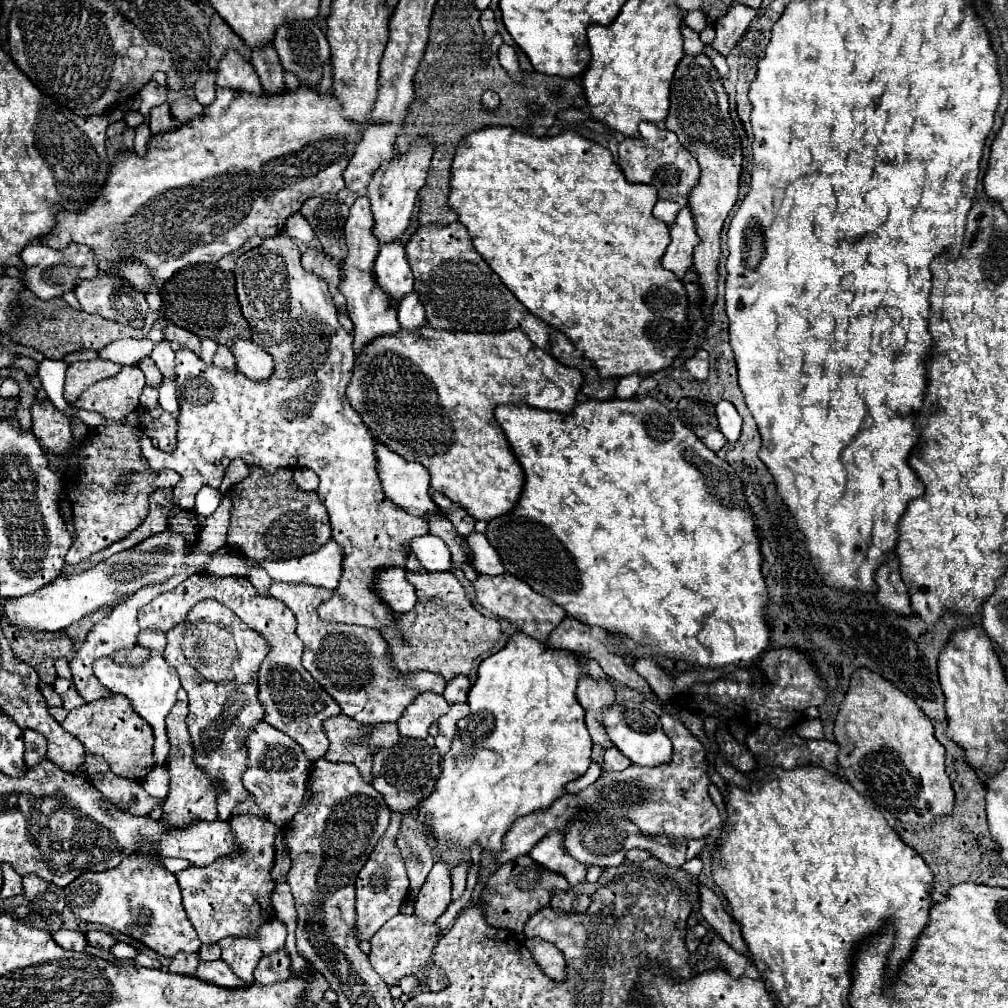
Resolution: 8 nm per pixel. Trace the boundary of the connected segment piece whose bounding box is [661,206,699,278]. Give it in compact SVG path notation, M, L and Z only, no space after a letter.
M685 206L673 226L671 226L671 244L667 246L667 252L661 260L663 268L675 272L679 278L683 278L685 270L689 270L693 262L693 248L699 244L699 236L695 230L693 212L689 206Z

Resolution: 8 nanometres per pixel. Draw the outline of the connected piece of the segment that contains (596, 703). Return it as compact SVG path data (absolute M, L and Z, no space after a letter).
M583 674L577 684L577 700L585 710L585 722L591 734L593 744L601 744L605 748L611 746L609 736L603 728L601 708L611 706L615 702L615 690L607 680L597 680L589 674Z

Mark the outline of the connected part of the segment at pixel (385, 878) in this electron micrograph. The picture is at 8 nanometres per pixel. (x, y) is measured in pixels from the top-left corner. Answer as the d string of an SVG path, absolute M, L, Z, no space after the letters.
M391 814L391 824L377 842L377 848L371 852L367 864L375 864L375 872L359 872L357 876L357 938L359 940L369 940L389 918L399 914L399 906L405 900L409 892L409 878L405 870L405 862L401 858L401 852L395 844L395 836L401 824L401 814Z

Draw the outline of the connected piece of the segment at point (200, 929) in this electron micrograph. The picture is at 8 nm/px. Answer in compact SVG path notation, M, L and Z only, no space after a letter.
M237 814L231 816L231 830L237 838L241 838L241 842L251 842L251 850L245 850L239 856L225 856L225 858L217 858L213 864L197 868L191 866L187 870L177 872L177 880L181 886L181 894L183 894L183 906L185 912L193 924L193 928L199 934L199 940L203 944L213 944L215 940L221 940L225 936L249 936L249 932L257 932L257 928L261 924L265 924L267 920L273 918L273 908L271 908L271 892L275 888L275 882L269 876L269 870L273 866L273 858L275 858L275 834L277 834L277 826L271 824L265 818L257 818L255 814Z

